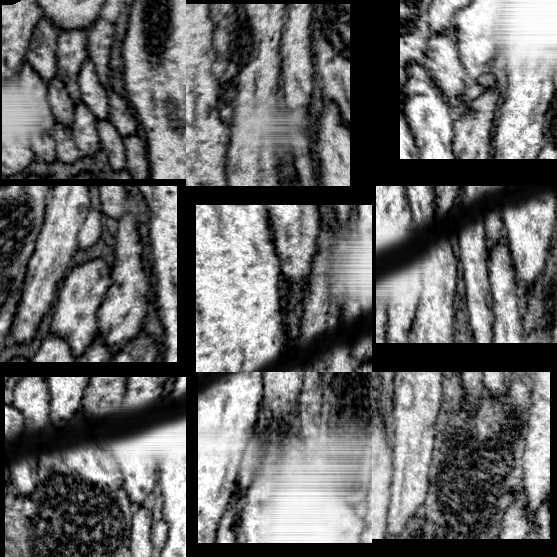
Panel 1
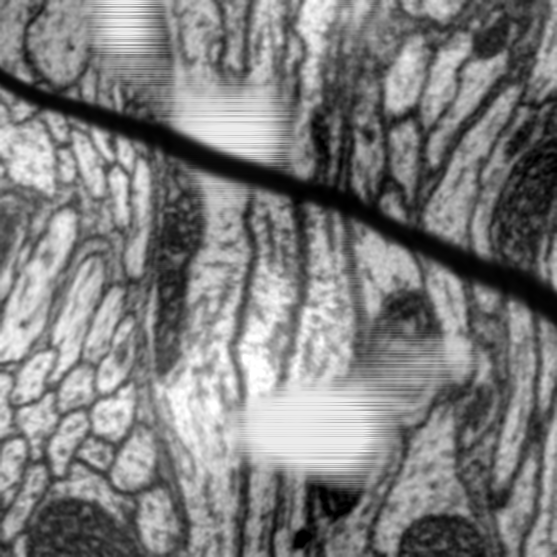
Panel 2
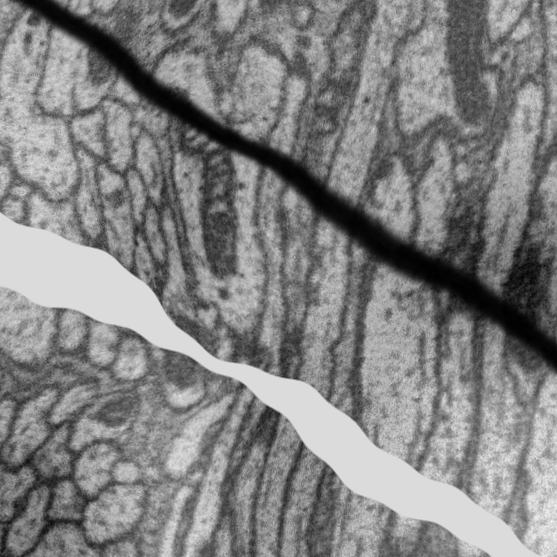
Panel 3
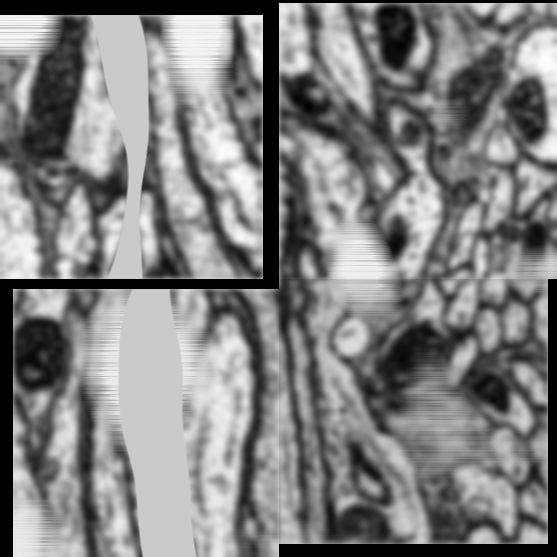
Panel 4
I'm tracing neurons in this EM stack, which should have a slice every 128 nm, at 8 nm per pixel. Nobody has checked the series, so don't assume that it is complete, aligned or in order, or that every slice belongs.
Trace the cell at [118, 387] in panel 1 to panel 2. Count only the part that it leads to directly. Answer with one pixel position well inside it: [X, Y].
[75, 391]

